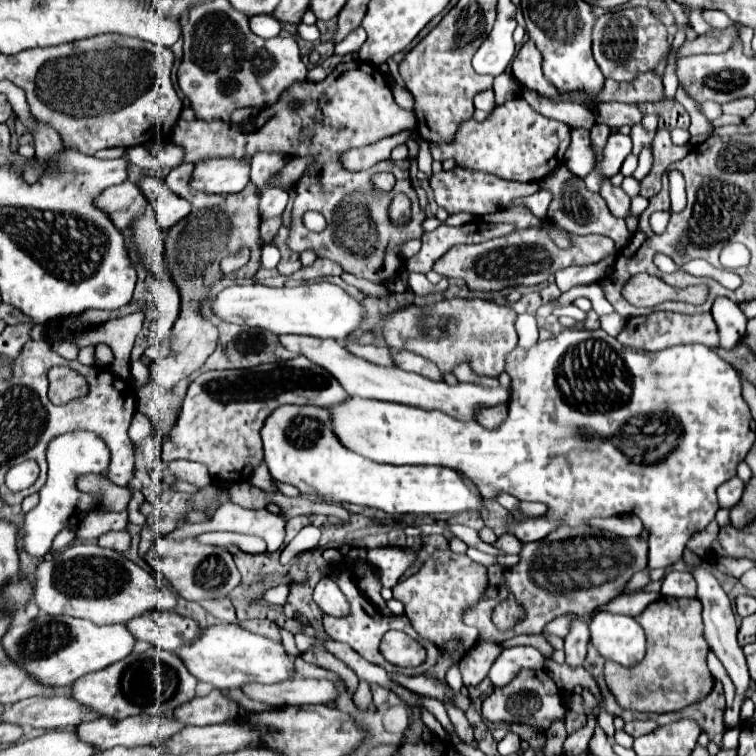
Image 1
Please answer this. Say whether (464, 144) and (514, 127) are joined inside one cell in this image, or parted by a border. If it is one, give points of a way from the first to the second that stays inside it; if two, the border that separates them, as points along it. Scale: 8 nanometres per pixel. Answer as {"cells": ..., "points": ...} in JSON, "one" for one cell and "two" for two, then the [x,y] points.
{"cells":"one","points":[[513,126]]}

